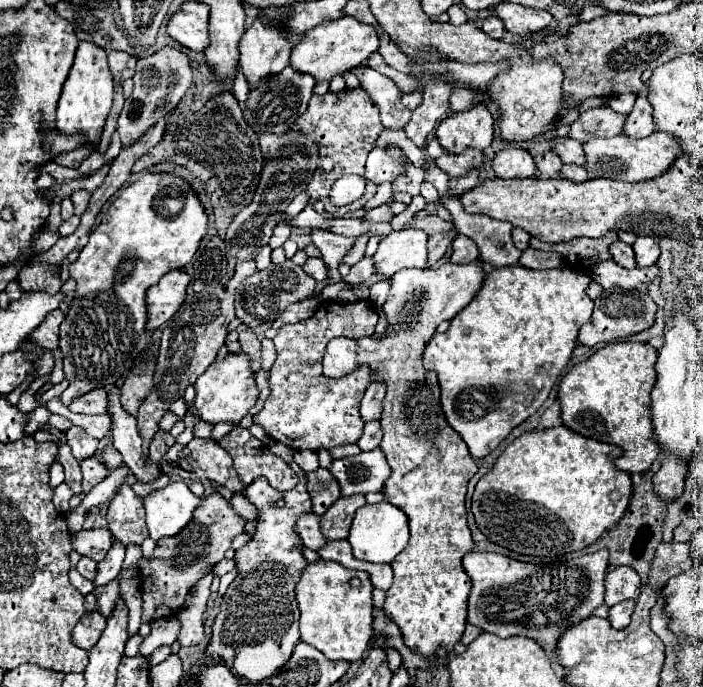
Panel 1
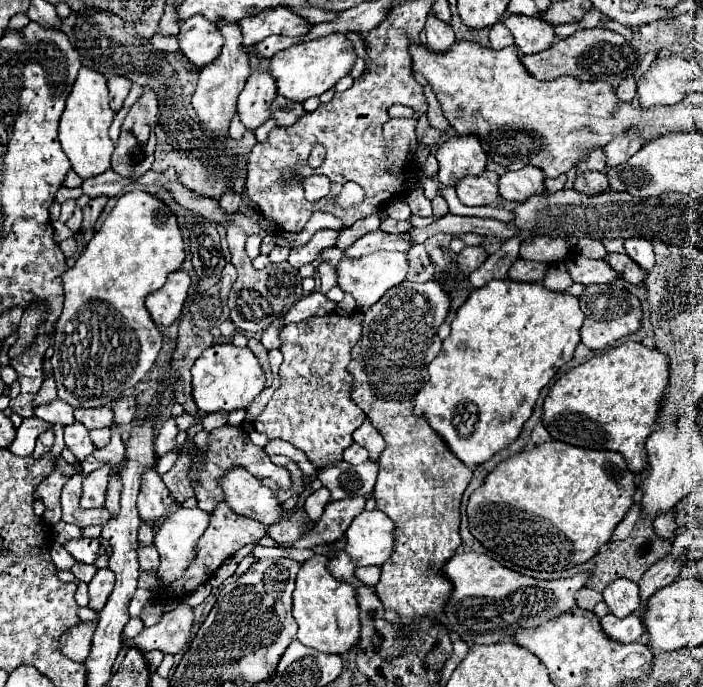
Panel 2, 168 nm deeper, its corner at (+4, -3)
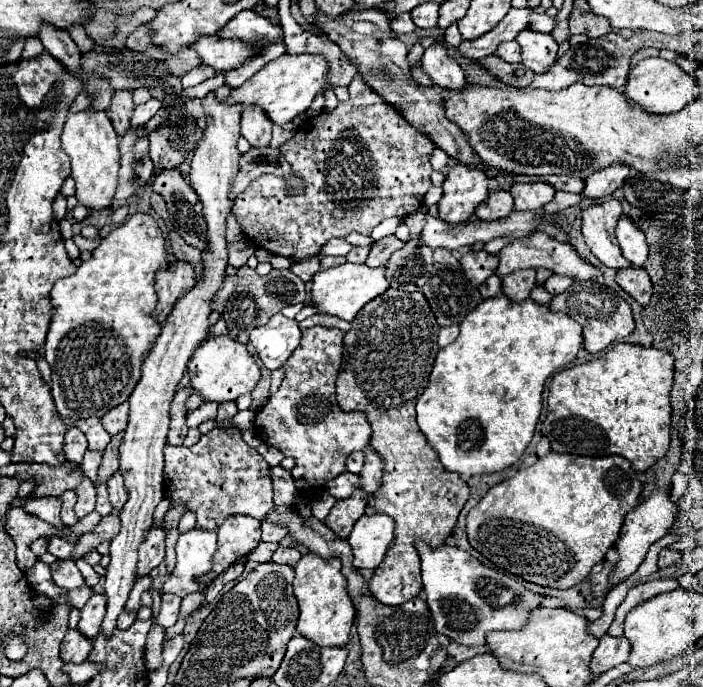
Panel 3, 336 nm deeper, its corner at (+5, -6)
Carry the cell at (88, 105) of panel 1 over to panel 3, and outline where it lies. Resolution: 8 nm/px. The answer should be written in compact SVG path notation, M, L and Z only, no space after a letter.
M80 110L68 112L66 124L62 130L62 150L68 154L72 164L72 178L76 180L76 198L88 208L106 208L114 202L116 178L120 166L118 152L118 134L112 128L112 122L104 110Z

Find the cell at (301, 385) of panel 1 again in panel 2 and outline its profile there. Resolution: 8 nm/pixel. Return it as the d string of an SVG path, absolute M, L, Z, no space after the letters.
M337 313L309 317L301 323L287 325L281 337L281 387L253 421L253 427L269 439L289 441L321 469L343 459L343 449L353 443L353 431L365 421L365 413L351 401L353 377L347 373L347 363L351 361L349 351L361 337L361 313L351 317Z

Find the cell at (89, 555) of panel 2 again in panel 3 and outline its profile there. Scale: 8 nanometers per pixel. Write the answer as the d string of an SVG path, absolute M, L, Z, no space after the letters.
M54 536L50 540L50 544L48 544L48 552L52 552L60 560L66 560L66 558L72 558L74 544L68 542L68 540L64 540L64 538L60 538L60 536Z

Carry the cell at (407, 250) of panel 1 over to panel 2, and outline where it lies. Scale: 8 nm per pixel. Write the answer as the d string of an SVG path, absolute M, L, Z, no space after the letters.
M377 251L373 255L365 255L359 257L357 261L349 261L349 257L343 257L339 261L339 265L335 267L337 271L337 287L341 287L343 293L349 293L355 303L357 309L361 313L365 313L375 301L379 301L383 297L383 293L395 285L399 285L401 281L405 281L409 263L407 263L407 255L399 253L399 251Z

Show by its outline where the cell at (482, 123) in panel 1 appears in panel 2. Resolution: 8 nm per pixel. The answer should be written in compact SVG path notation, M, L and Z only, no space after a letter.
M473 135L451 137L437 147L435 157L439 161L437 179L443 187L455 187L457 181L467 175L479 177L487 165L487 155Z

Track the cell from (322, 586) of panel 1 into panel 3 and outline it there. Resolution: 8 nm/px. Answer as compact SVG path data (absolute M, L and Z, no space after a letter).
M314 552L304 554L294 566L294 594L300 606L300 618L296 624L298 634L312 640L316 646L344 648L350 638L350 630L354 624L354 606L346 592L346 580L340 572L340 560L322 560Z

